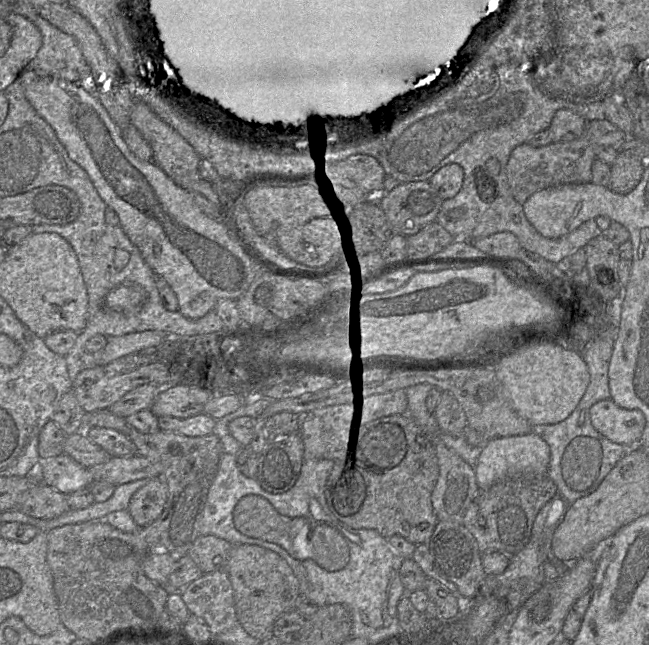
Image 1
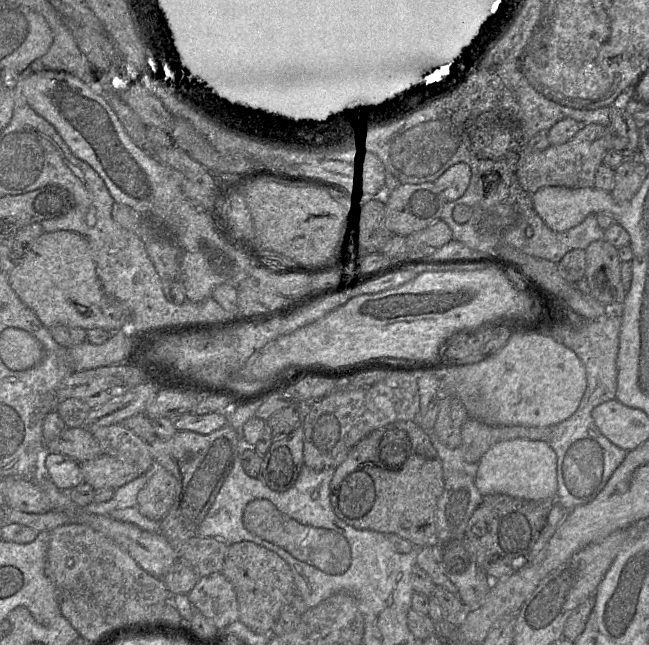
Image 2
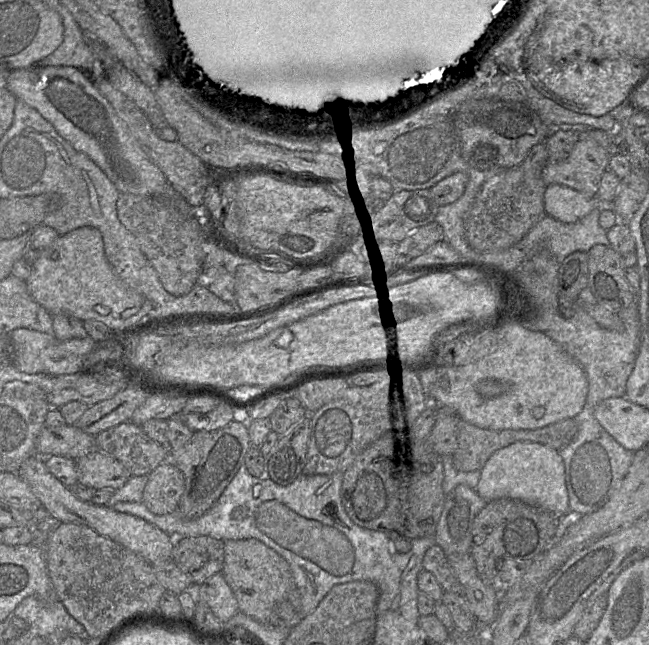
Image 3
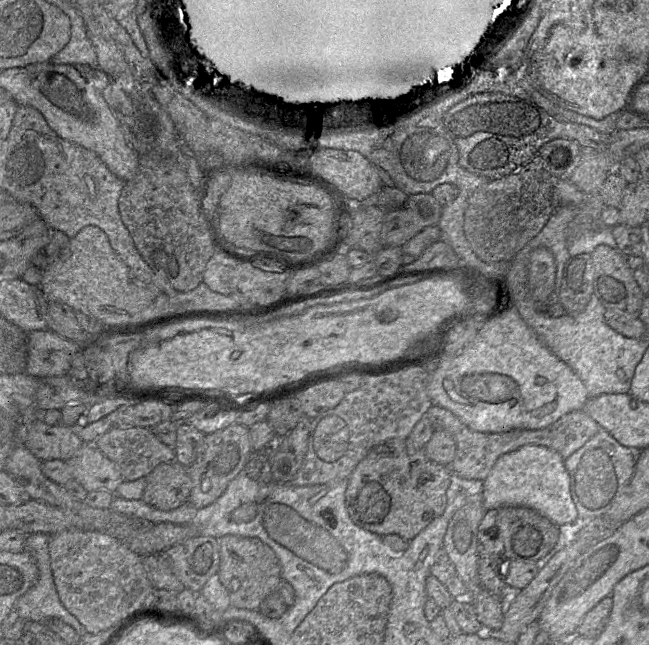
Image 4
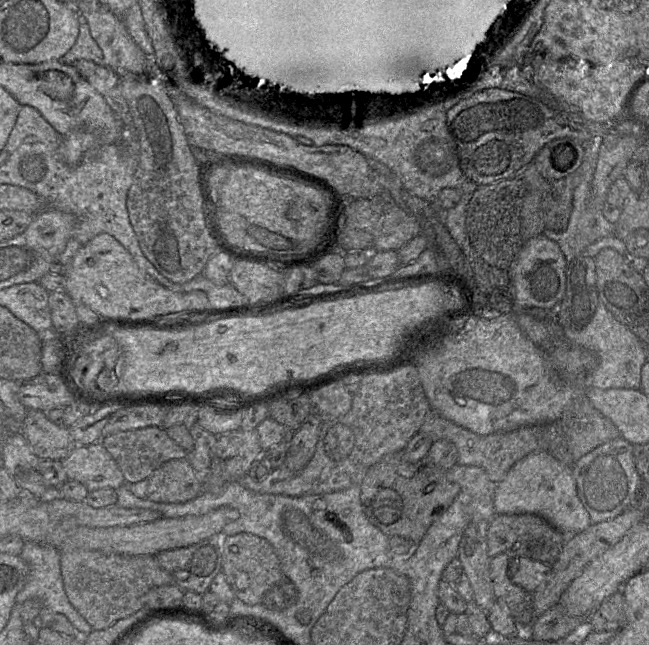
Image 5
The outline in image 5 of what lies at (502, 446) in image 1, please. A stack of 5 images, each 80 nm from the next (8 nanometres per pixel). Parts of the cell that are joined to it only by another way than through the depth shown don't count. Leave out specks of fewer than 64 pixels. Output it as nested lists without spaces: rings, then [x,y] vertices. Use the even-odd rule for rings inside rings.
[[[545,451],[530,453],[510,468],[506,477],[497,483],[493,495],[493,505],[497,514],[531,513],[539,515],[565,534],[578,534],[592,524],[588,512],[577,495],[571,467],[563,464]]]

